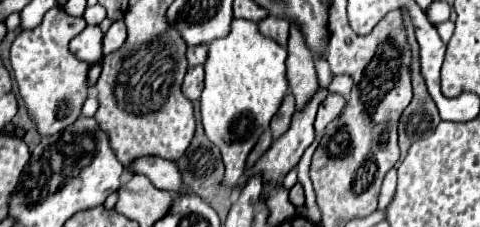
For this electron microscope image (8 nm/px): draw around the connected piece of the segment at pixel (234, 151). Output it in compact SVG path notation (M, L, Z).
M233 19L231 33L223 39L215 39L209 45L209 57L205 63L205 89L201 95L201 117L209 141L221 149L225 163L223 183L229 189L235 189L245 171L247 155L281 107L281 101L287 93L285 59L285 47L261 35L257 25L247 19Z

